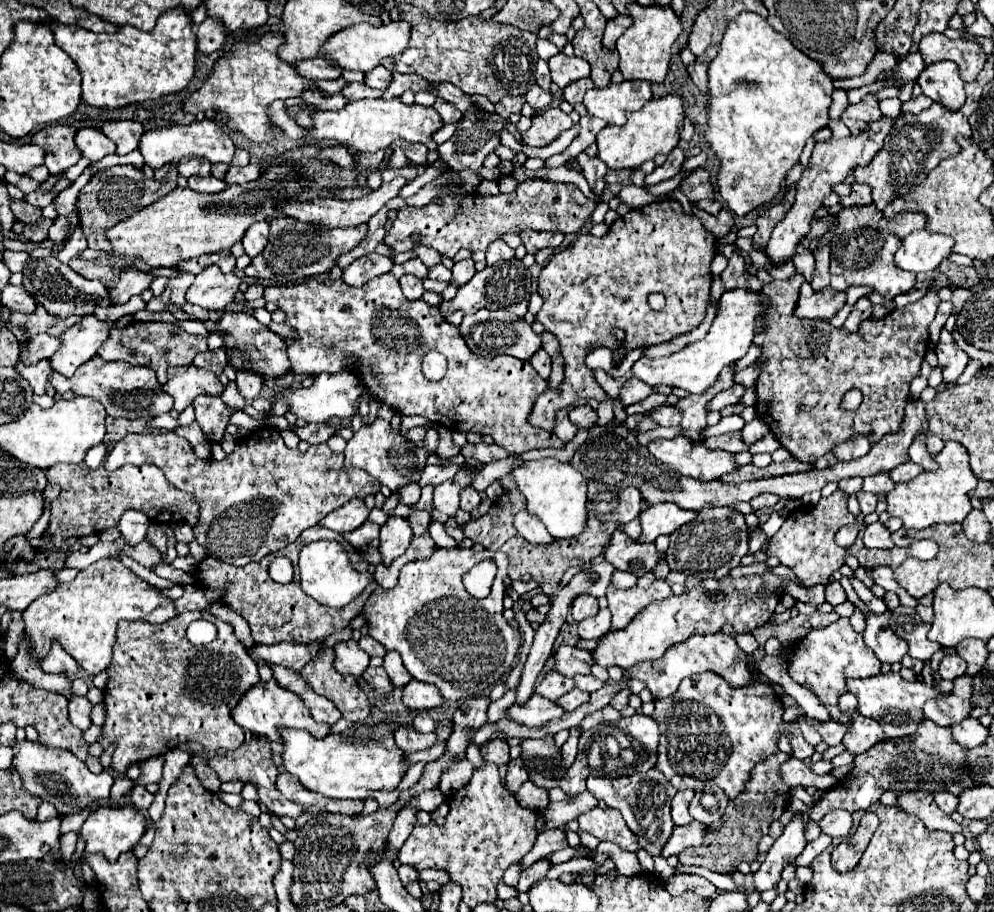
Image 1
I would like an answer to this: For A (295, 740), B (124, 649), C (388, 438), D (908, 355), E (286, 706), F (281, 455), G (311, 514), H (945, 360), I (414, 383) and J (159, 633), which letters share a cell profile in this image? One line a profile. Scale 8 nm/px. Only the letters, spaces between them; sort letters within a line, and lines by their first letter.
A
B J
C
D
E
F G
H
I

